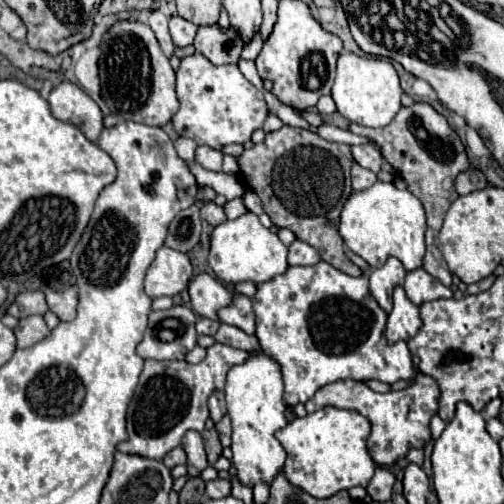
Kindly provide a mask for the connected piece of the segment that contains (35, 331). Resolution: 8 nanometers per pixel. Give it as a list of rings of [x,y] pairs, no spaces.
[[[30,315],[30,317],[24,317],[18,321],[14,335],[16,335],[16,347],[26,349],[26,347],[32,347],[34,343],[42,341],[46,335],[50,335],[50,329],[46,327],[46,323],[40,315]]]

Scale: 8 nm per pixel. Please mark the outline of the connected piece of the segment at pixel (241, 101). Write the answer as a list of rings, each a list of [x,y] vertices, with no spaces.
[[[194,53],[184,57],[176,71],[176,93],[180,109],[172,117],[174,129],[182,137],[194,139],[198,145],[210,145],[220,149],[228,143],[244,145],[250,135],[262,127],[268,109],[264,103],[264,91],[254,87],[238,69],[238,65],[212,65],[202,55]]]

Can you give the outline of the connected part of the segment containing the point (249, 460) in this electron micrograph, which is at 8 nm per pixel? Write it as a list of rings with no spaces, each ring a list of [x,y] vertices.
[[[262,353],[250,355],[244,365],[232,367],[226,379],[226,405],[232,419],[234,477],[248,487],[254,487],[256,483],[270,485],[286,461],[286,451],[276,439],[276,433],[288,423],[284,417],[280,367]]]

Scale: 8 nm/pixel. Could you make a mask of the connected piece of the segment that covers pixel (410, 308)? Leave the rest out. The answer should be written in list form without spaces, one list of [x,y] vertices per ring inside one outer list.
[[[402,287],[394,289],[394,309],[388,315],[386,341],[394,345],[396,341],[410,341],[422,327],[420,309],[406,297]]]

